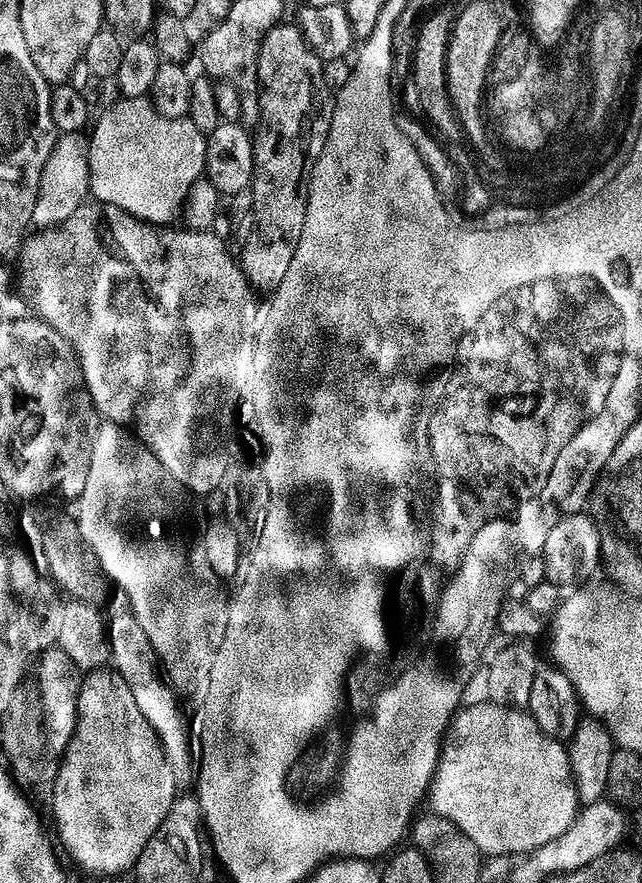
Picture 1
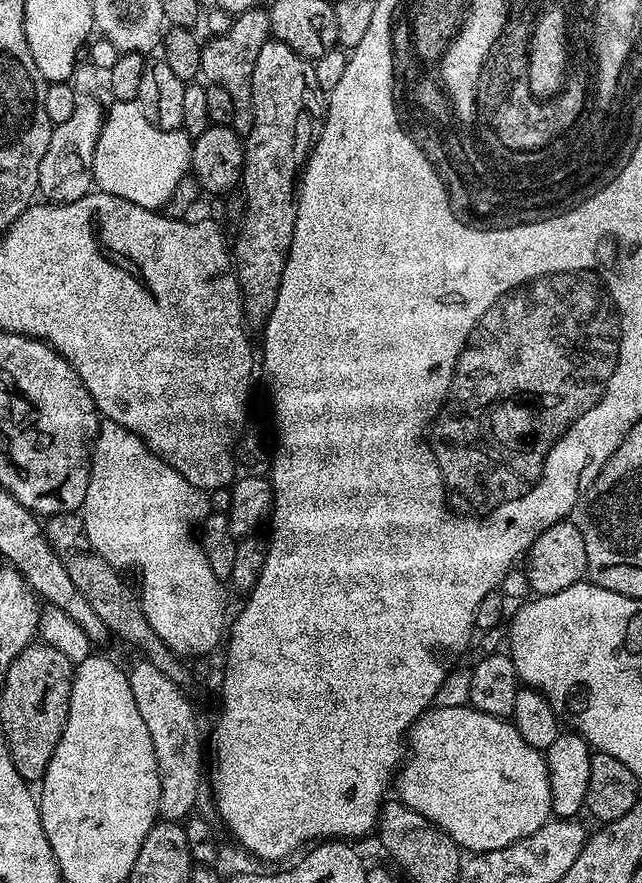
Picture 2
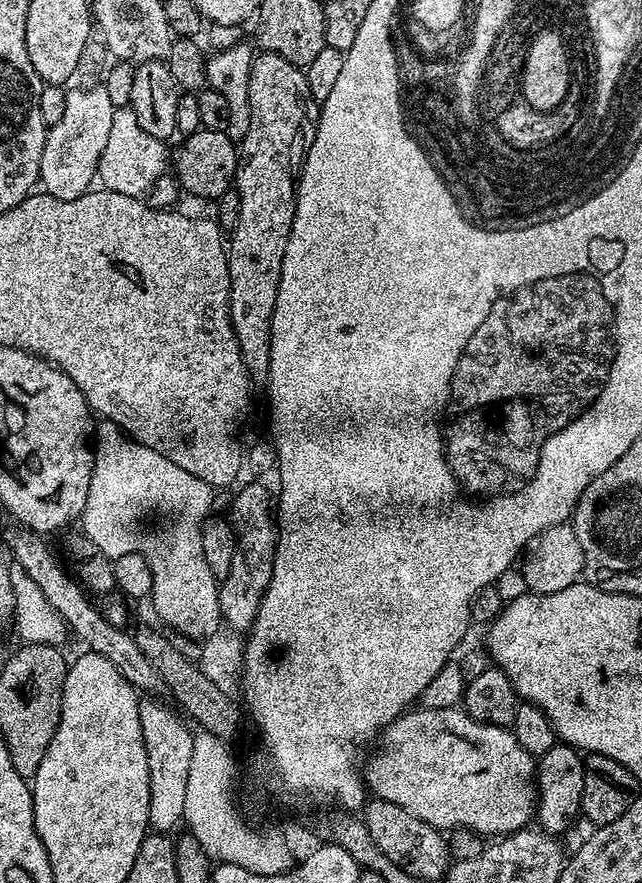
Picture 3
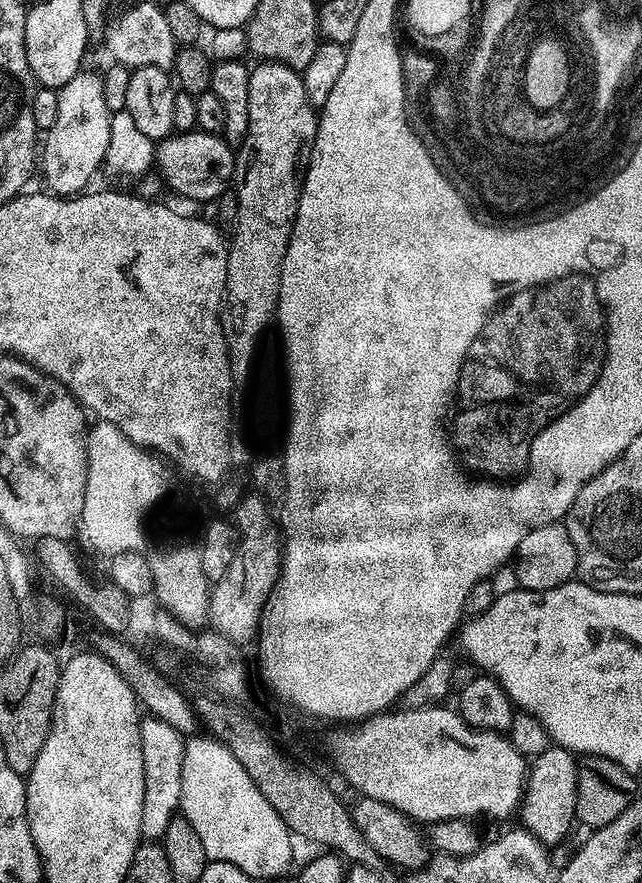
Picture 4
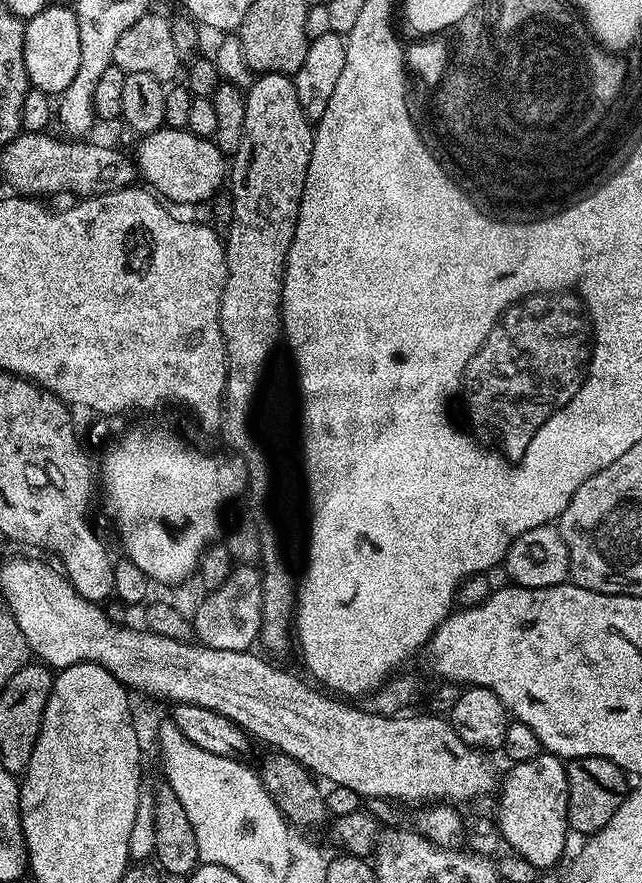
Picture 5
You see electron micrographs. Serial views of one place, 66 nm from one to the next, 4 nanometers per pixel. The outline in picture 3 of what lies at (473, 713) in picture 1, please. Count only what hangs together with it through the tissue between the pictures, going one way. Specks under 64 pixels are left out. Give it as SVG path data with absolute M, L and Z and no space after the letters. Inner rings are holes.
M417 707L387 724L379 740L380 745L372 752L372 764L365 763L362 768L367 791L373 797L392 802L439 830L469 828L480 836L503 838L529 827L536 807L537 765L509 729L478 722L459 707Z

